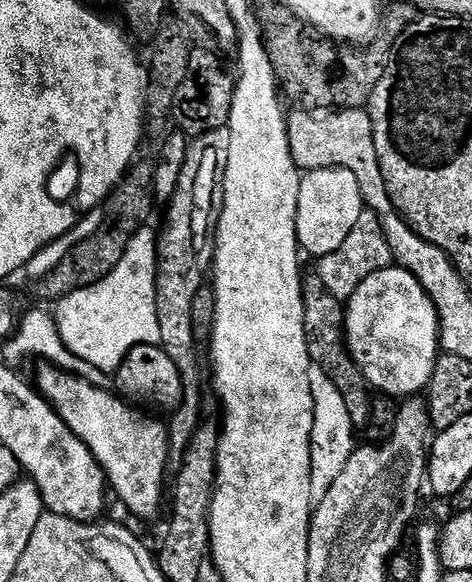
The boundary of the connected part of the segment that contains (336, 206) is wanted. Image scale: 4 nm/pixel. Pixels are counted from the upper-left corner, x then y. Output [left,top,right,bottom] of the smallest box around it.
[297,167,365,257]

